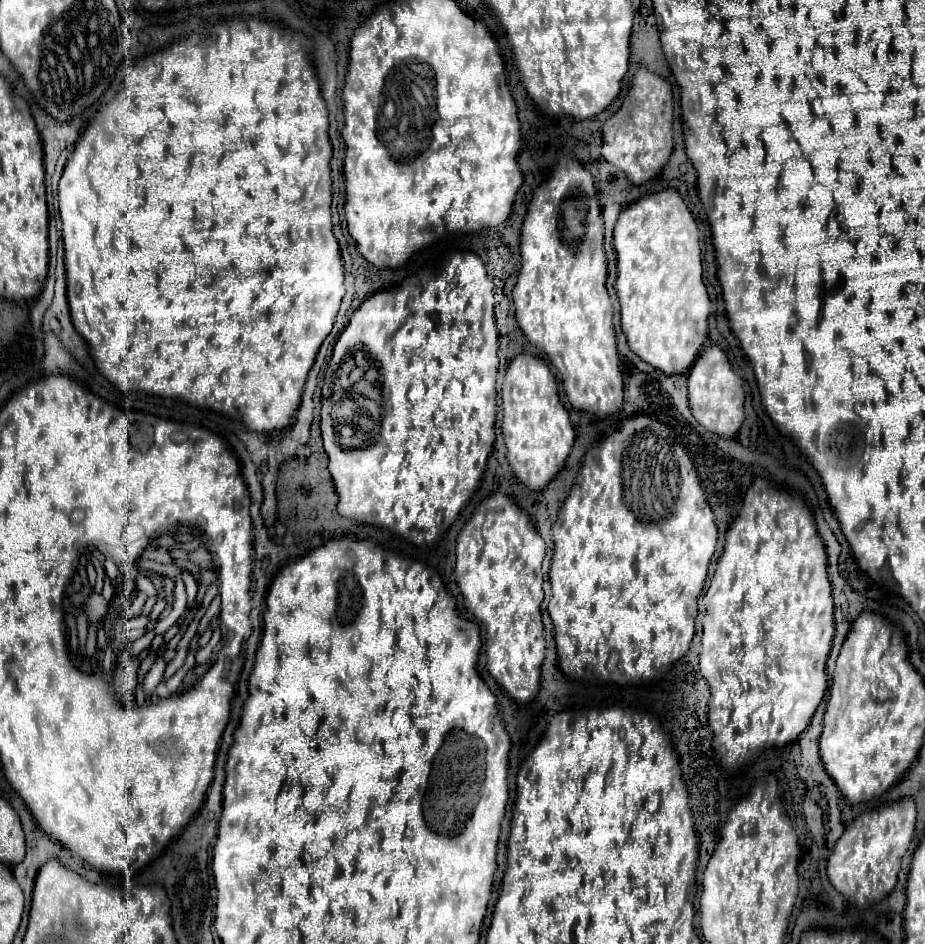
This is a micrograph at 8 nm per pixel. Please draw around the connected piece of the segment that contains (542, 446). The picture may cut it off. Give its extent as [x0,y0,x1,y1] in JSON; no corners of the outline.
[501,355,575,491]

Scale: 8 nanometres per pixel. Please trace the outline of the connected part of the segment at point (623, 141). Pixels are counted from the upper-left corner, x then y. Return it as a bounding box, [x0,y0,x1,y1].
[601,69,673,185]

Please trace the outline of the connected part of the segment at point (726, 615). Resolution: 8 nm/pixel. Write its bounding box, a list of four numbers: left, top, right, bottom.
[701,478,835,769]

